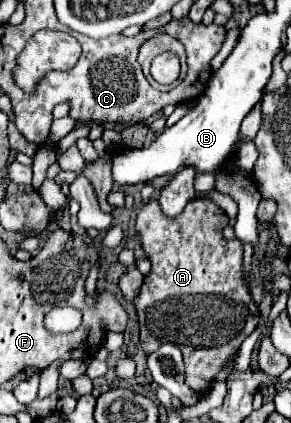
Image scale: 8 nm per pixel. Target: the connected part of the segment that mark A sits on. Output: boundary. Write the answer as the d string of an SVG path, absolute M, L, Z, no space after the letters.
M193 199L181 215L169 219L159 211L157 201L149 201L135 219L135 229L141 235L143 249L151 261L151 271L145 275L139 295L133 303L141 325L141 343L147 353L155 351L163 343L175 343L183 351L185 381L203 395L209 381L227 365L227 361L239 351L243 339L259 325L259 309L253 301L247 281L243 277L243 245L241 241L227 241L223 227L227 225L225 211L211 199Z

